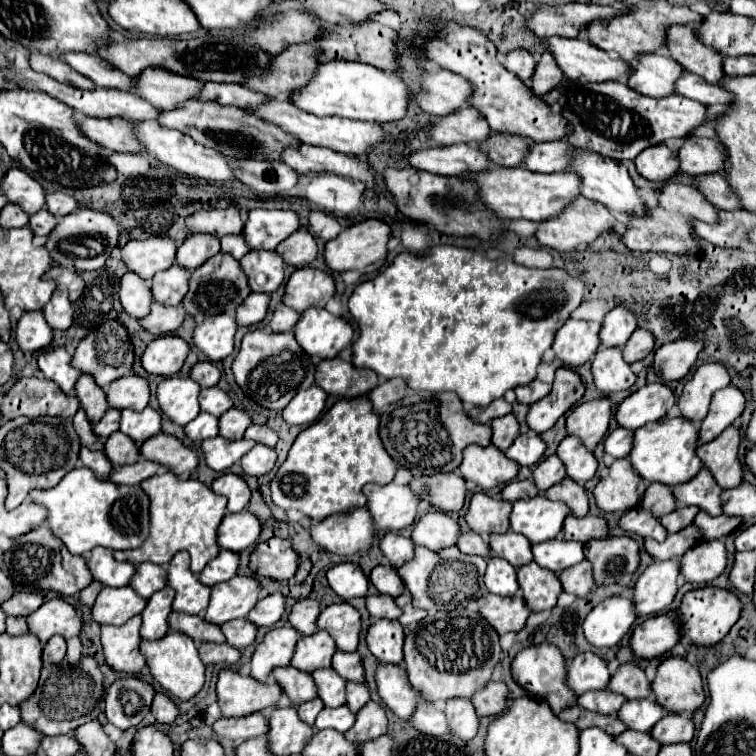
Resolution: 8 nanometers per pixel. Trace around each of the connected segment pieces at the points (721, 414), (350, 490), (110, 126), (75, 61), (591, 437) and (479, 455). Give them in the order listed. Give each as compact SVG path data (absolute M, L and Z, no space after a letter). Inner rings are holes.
M728 385L724 389L716 391L716 395L712 397L712 403L710 403L710 411L708 411L706 419L702 421L698 443L702 445L702 443L716 439L726 427L730 427L734 423L734 419L738 419L742 415L744 405L746 405L746 397L736 385Z
M366 397L336 401L320 421L316 421L296 437L286 461L280 465L276 477L270 483L274 505L286 511L298 509L316 521L322 521L334 513L344 513L352 507L364 507L366 495L362 493L362 487L366 483L390 483L396 473L396 463L384 451L378 429L380 415L372 409L372 403L368 403Z
M82 115L80 121L76 121L78 131L88 137L90 141L98 143L104 149L118 151L118 153L140 153L144 147L132 139L132 123L124 121L122 117L112 119L98 119Z
M66 53L64 63L74 67L74 71L92 79L98 87L114 87L114 89L130 89L132 77L116 71L108 61L92 53Z
M608 397L578 405L566 419L570 435L582 439L586 449L594 451L596 445L606 437L612 417L612 401Z
M470 445L464 449L464 459L460 463L462 477L466 481L474 481L482 489L492 489L496 485L506 485L516 479L520 465L508 459L494 445L480 447Z

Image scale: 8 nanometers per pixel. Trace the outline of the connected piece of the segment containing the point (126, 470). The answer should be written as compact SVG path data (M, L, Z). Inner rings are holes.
M140 459L140 461L134 463L134 465L114 467L114 469L112 469L112 475L110 475L110 481L112 481L112 483L120 483L120 485L140 485L144 479L156 475L158 469L160 469L158 463Z

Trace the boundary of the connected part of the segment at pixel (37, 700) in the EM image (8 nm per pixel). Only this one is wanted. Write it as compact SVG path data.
M84 655L78 665L46 665L42 669L42 677L38 689L20 705L22 721L38 729L42 735L64 735L74 733L80 725L88 721L96 721L100 715L98 703L106 699L104 691L104 675L100 671L98 661L92 655Z

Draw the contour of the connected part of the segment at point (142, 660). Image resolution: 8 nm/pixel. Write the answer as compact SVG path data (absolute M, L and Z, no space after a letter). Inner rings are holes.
M136 615L124 625L102 625L102 647L106 663L114 671L140 673L146 667L146 657L140 651L142 617Z

